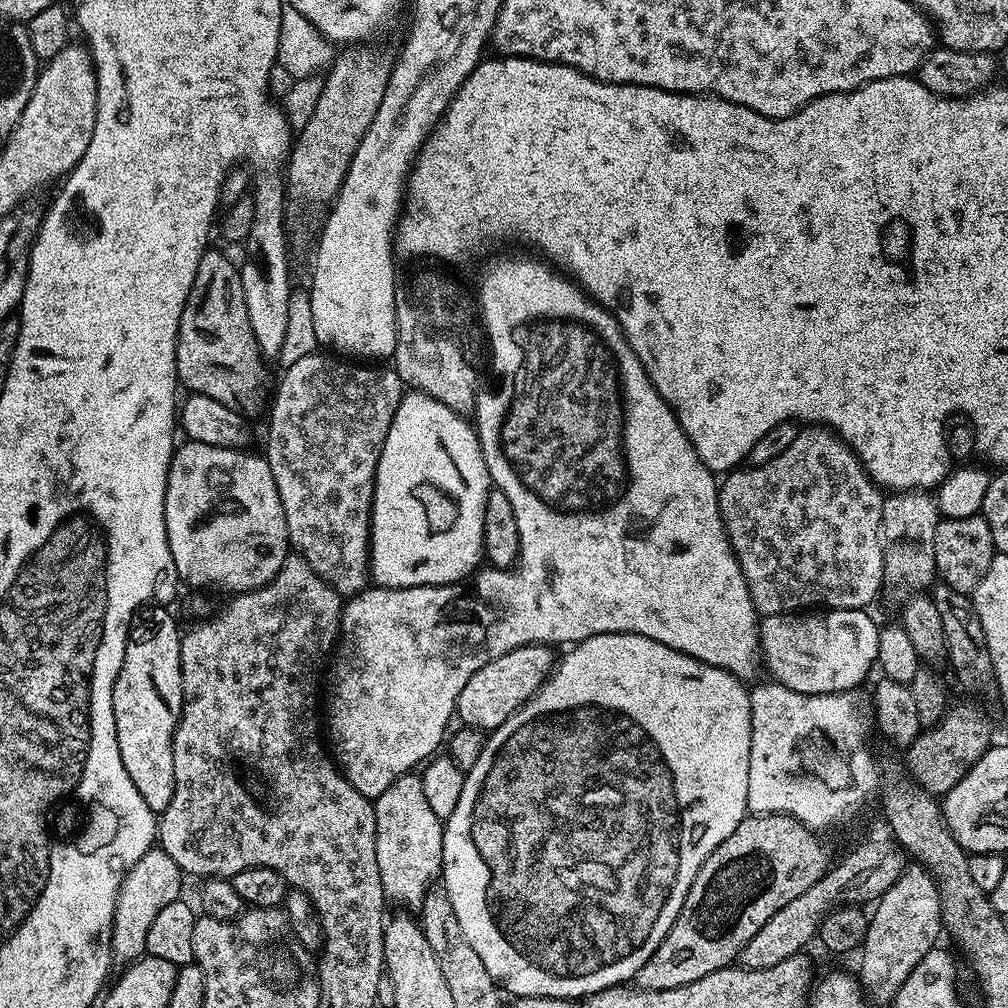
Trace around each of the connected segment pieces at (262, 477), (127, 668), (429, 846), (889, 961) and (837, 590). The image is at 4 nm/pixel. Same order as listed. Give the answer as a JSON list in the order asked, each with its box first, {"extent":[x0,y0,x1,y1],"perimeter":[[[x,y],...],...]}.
[{"extent":[164,442,290,594],"perimeter":[[[184,442],[184,445],[175,449],[172,465],[168,468],[168,489],[166,490],[166,502],[164,503],[164,513],[166,514],[166,534],[168,535],[168,541],[170,542],[170,554],[174,554],[174,566],[176,567],[177,577],[181,581],[184,580],[188,584],[193,584],[193,589],[204,590],[200,588],[225,588],[228,594],[239,594],[241,592],[252,592],[256,588],[261,588],[263,584],[268,584],[277,574],[280,573],[284,566],[285,561],[288,559],[290,552],[290,541],[288,539],[288,527],[286,526],[285,510],[282,509],[281,496],[278,494],[278,486],[274,482],[274,474],[270,470],[267,459],[263,455],[251,456],[251,451],[241,450],[239,448],[219,448],[218,446],[210,446],[209,444],[197,444],[195,442]]]},{"extent":[112,606,184,814],"perimeter":[[[148,606],[135,617],[128,634],[129,646],[124,652],[124,661],[112,687],[112,713],[116,719],[116,737],[126,772],[146,798],[146,804],[157,814],[170,806],[174,794],[174,754],[172,739],[176,723],[180,720],[180,709],[184,707],[184,688],[180,677],[181,629],[176,629],[176,620],[164,606]]]},{"extent":[375,775,444,909],"perimeter":[[[419,775],[399,776],[381,796],[375,797],[376,853],[382,874],[385,901],[401,904],[401,909],[419,909],[429,899],[428,887],[437,883],[444,867],[444,824],[430,810]]]},{"extent":[860,862,943,1005],"perimeter":[[[914,862],[905,867],[898,882],[883,893],[871,913],[867,934],[860,950],[860,982],[876,1004],[889,1005],[912,970],[933,949],[943,931],[940,889],[924,865]]]},{"extent":[720,426,886,616],"perimeter":[[[823,426],[805,427],[794,442],[778,458],[770,458],[770,462],[755,466],[744,466],[733,470],[723,477],[720,489],[720,513],[724,519],[724,529],[728,532],[728,540],[732,543],[742,574],[748,583],[752,601],[757,613],[764,616],[778,616],[781,614],[796,614],[801,610],[816,610],[823,606],[825,609],[834,608],[862,608],[867,609],[879,594],[884,583],[884,542],[880,527],[882,526],[882,508],[886,499],[875,480],[868,474],[868,469],[860,463],[860,459],[853,452],[852,447],[840,439],[835,432]]]}]

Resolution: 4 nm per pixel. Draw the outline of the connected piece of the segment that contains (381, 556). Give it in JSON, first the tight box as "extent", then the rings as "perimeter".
{"extent":[370,391,490,588],"perimeter":[[[405,391],[400,397],[398,410],[392,416],[392,425],[386,434],[386,442],[380,448],[376,467],[376,489],[372,492],[372,526],[370,529],[370,580],[381,588],[415,588],[426,584],[458,584],[473,575],[481,567],[484,556],[484,507],[488,501],[490,481],[488,467],[480,449],[476,429],[468,424],[461,413],[455,412],[425,392]]]}

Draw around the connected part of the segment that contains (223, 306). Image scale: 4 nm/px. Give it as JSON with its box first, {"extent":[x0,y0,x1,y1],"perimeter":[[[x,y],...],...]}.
{"extent":[176,251,270,416],"perimeter":[[[205,251],[198,274],[184,303],[180,334],[176,338],[176,372],[179,383],[195,395],[208,396],[246,416],[265,411],[270,398],[266,370],[254,330],[247,317],[240,268],[220,252]]]}

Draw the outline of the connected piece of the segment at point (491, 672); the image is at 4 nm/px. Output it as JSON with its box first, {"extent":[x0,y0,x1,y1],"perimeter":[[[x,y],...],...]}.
{"extent":[455,644,554,730],"perimeter":[[[527,644],[518,650],[494,658],[468,679],[456,700],[455,715],[461,725],[481,730],[495,730],[507,722],[527,701],[539,692],[554,671],[553,649],[547,644]]]}

